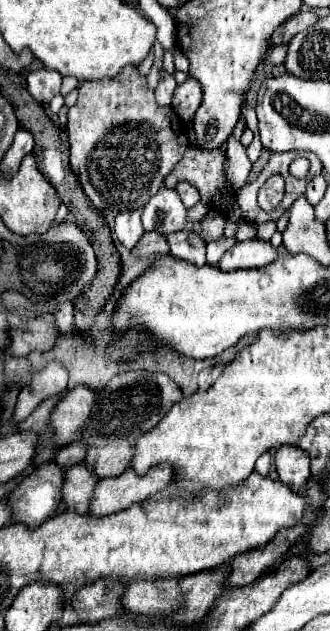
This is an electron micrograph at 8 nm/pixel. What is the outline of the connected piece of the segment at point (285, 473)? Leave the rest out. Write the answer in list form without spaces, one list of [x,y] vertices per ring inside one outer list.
[[[280,446],[274,456],[278,480],[292,492],[298,492],[310,478],[310,462],[302,450],[294,446]]]

